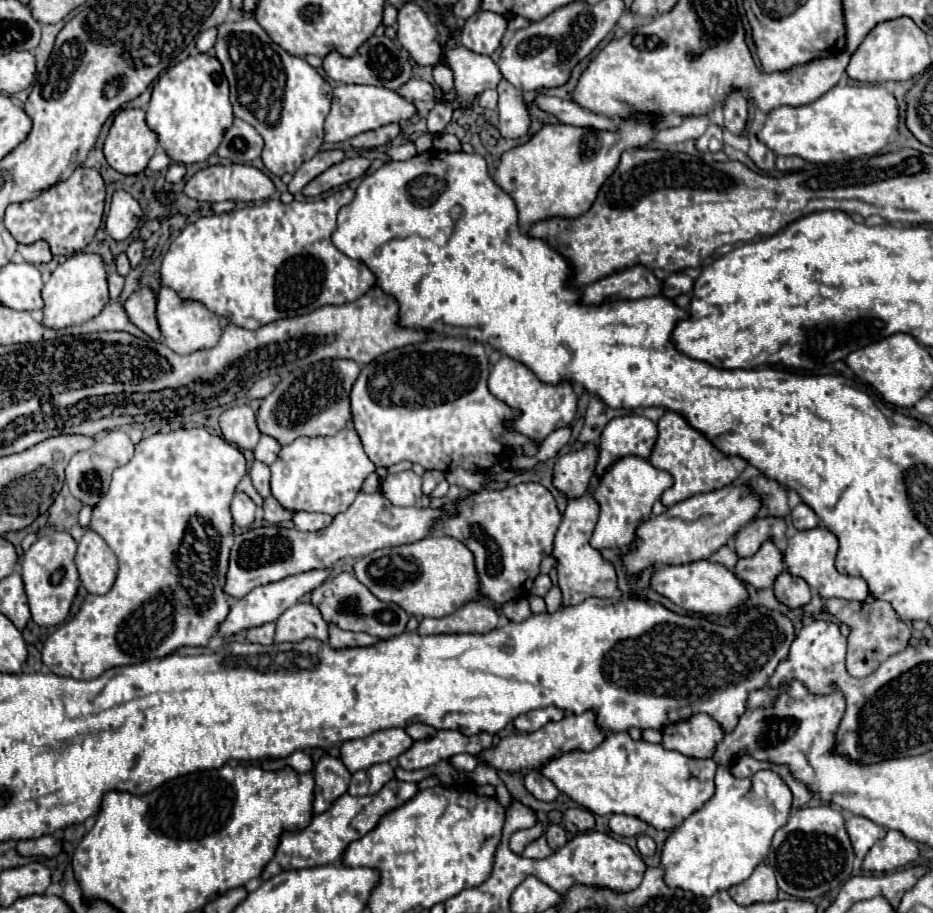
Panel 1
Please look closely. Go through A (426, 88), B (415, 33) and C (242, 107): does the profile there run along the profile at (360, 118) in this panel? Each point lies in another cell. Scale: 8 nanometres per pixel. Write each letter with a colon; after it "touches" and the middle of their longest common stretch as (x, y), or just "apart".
A: touches (404, 97)
B: apart
C: touches (326, 116)

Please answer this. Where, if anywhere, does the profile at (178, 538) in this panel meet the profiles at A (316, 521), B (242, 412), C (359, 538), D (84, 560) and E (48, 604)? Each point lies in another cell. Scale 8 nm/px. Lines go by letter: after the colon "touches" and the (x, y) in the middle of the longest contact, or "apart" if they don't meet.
A: apart
B: touches (232, 443)
C: touches (227, 568)
D: touches (110, 550)
E: touches (58, 625)

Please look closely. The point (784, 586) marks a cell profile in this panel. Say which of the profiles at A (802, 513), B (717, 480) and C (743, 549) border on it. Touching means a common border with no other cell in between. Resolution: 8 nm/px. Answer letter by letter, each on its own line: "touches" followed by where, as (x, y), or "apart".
A: apart
B: apart
C: apart

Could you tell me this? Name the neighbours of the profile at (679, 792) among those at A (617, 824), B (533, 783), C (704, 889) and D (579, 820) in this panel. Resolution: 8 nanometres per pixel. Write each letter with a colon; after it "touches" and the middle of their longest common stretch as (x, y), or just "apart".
A: touches (629, 814)
B: touches (549, 780)
C: touches (704, 803)
D: touches (588, 810)

